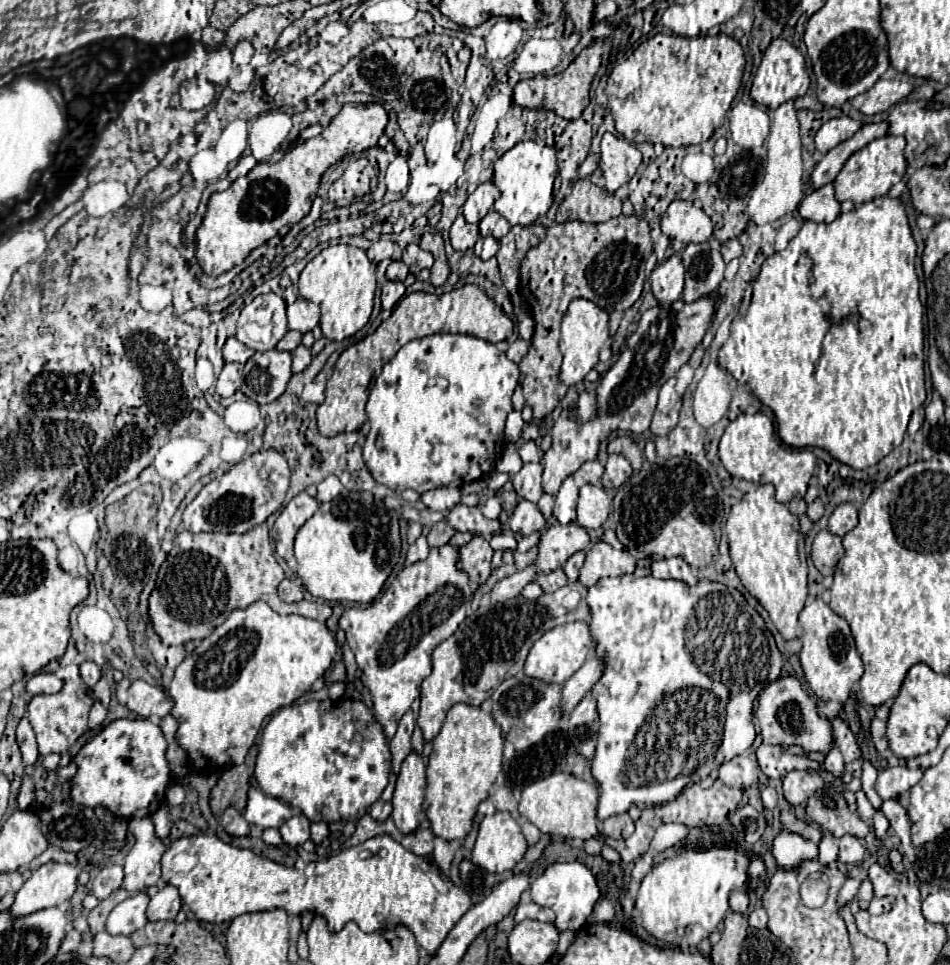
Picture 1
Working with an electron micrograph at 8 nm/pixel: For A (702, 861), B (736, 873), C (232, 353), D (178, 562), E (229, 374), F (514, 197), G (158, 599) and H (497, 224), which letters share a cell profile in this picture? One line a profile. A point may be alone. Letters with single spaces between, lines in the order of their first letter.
A B
C
D G
E
F
H

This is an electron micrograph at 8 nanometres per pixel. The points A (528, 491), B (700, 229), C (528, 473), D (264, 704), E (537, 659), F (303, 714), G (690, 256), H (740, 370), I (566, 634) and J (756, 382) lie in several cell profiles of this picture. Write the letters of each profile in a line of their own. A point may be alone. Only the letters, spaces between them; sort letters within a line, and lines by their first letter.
A C
B
D
E I
F
G
H J

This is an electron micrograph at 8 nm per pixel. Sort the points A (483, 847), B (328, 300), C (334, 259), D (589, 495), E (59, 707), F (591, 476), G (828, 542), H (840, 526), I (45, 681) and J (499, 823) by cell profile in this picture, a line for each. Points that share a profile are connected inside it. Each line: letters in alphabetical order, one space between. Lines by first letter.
A J
B C
D
E
F
G
H
I

